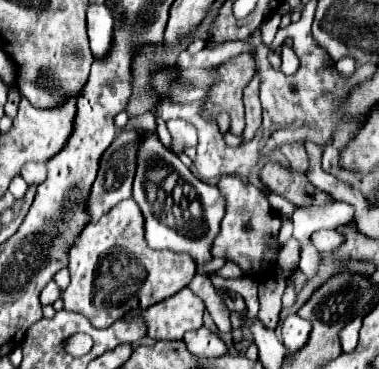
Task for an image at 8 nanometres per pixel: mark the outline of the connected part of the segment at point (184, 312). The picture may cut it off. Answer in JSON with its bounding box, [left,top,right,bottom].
[139,289,205,341]

